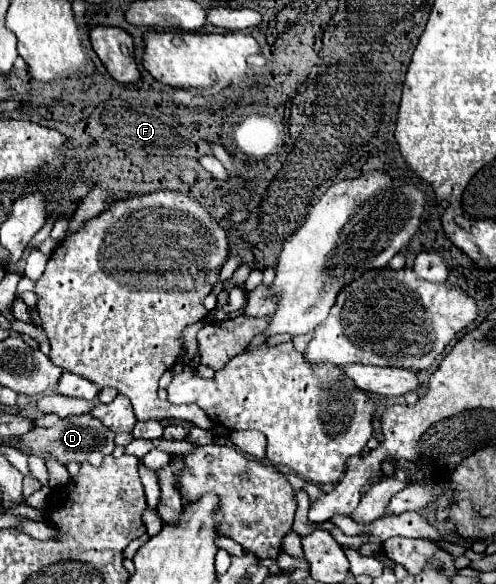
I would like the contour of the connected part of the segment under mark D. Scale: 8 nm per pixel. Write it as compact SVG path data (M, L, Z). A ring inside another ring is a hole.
M46 414L36 420L34 428L28 434L24 434L16 446L26 448L30 454L40 456L40 458L42 458L42 452L50 452L62 464L68 464L68 462L82 464L86 460L86 462L100 466L102 458L112 454L114 450L114 432L104 428L104 424L98 418L88 416L88 414L72 416L72 418L60 418L56 414Z

